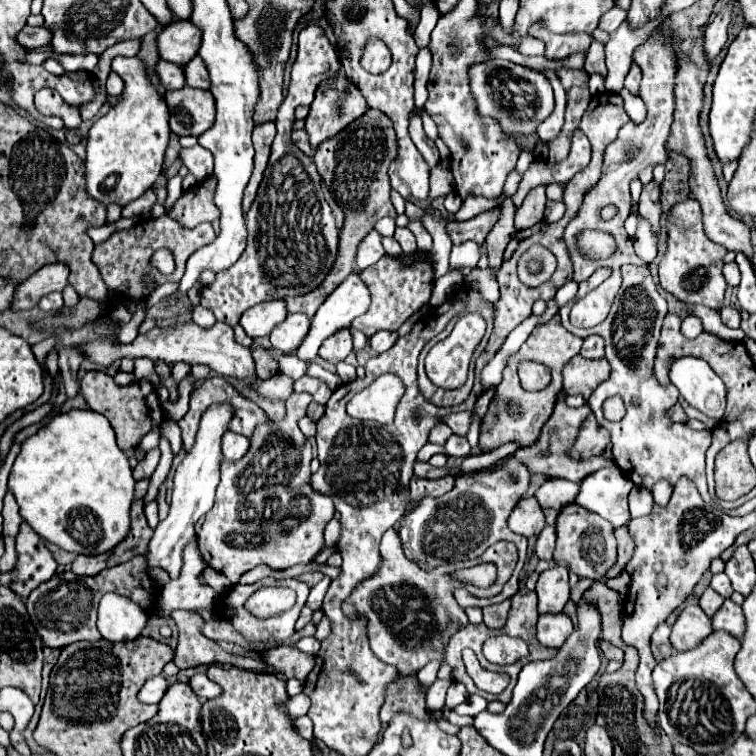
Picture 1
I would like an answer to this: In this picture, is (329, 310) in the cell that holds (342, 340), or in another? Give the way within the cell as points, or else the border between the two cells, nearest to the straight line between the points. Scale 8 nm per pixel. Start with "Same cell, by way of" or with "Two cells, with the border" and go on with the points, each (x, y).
Two cells, with the border (318, 356), (322, 343), (340, 329), (350, 329), (352, 331), (353, 351)

